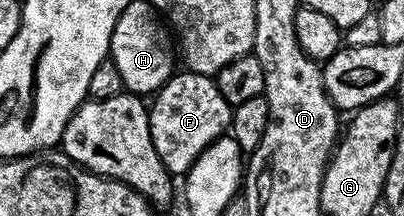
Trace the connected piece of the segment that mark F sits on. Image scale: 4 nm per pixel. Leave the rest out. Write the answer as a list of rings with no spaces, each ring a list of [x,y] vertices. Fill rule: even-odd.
[[[173,73],[154,95],[155,103],[152,101],[149,106],[149,132],[153,136],[153,148],[157,148],[161,164],[165,164],[167,173],[172,176],[186,175],[204,148],[228,133],[233,109],[225,96],[221,96],[212,75],[182,73]]]

